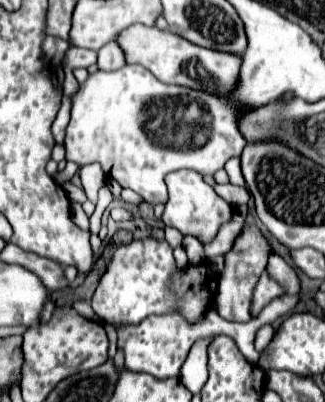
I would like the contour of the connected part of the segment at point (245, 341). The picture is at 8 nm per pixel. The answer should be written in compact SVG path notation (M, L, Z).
M280 296L276 300L272 300L260 314L258 318L252 318L246 324L238 324L238 322L230 322L224 320L222 316L218 316L218 312L206 310L198 320L190 322L184 318L182 312L168 312L164 316L148 316L146 320L142 320L138 326L126 326L122 330L118 330L118 348L124 350L126 354L126 362L124 366L132 372L148 372L156 378L170 378L170 376L178 376L184 360L188 358L190 348L194 346L194 342L202 340L202 338L212 338L216 334L226 334L230 336L238 348L242 350L242 354L248 356L260 356L254 348L254 338L260 326L270 324L274 320L278 320L280 316L286 316L290 310L294 308L294 296Z

